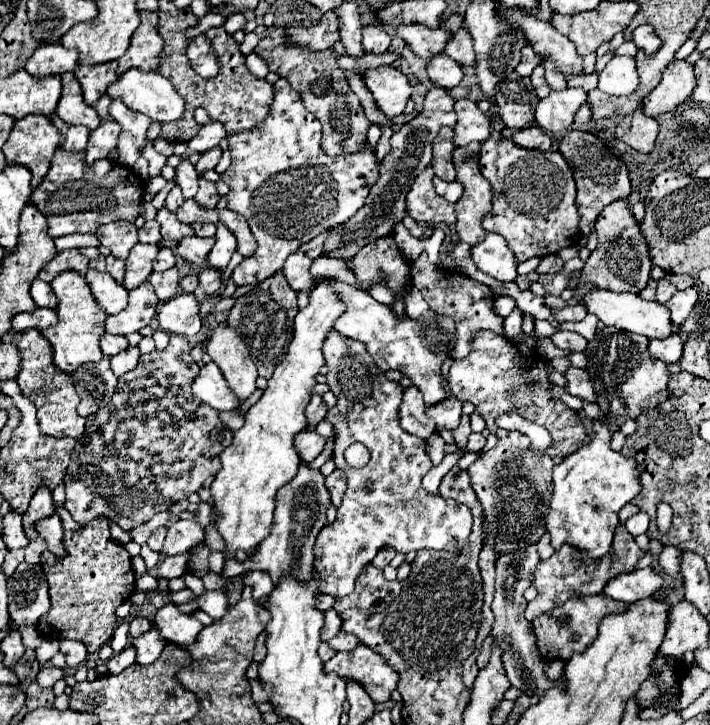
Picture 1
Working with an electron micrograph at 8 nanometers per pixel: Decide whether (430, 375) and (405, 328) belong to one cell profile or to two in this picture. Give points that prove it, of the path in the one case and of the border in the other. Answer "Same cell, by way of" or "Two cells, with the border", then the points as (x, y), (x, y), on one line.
Same cell, by way of (420, 352)

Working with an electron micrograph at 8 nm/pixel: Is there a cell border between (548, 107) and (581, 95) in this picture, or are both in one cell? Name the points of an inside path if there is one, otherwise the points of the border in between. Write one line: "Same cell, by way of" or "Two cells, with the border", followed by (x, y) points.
Same cell, by way of (563, 96)

